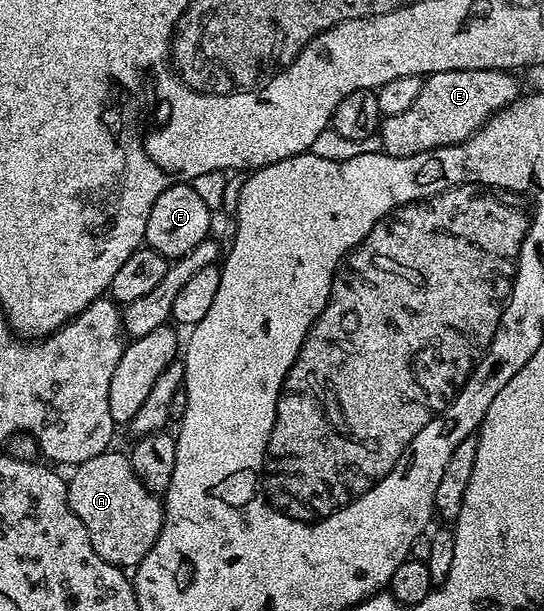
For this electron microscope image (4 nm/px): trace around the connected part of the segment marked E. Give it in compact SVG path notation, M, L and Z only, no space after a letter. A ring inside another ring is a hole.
M453 70L429 75L422 83L420 96L405 112L382 119L382 150L403 158L466 142L492 115L520 96L514 78L508 70Z

